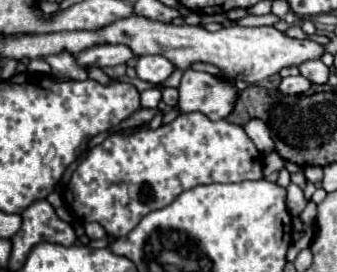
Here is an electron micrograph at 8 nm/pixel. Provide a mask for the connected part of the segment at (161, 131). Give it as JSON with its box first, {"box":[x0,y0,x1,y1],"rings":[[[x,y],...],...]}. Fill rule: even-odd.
{"box":[64,113,262,237],"rings":[[[182,113],[172,123],[158,129],[138,127],[130,135],[114,133],[104,143],[96,145],[72,173],[64,189],[64,203],[82,221],[100,223],[110,237],[124,237],[130,233],[130,229],[134,229],[134,225],[138,225],[138,221],[142,221],[142,217],[166,207],[182,191],[198,185],[238,183],[246,179],[262,179],[262,155],[246,131],[240,125],[228,123],[226,119],[212,121],[202,113]]]}

